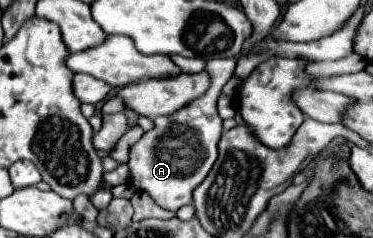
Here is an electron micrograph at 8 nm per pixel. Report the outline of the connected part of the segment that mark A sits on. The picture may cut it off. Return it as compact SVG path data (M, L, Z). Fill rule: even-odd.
M210 59L206 63L206 71L212 79L208 93L182 107L174 115L156 117L156 127L150 133L144 133L142 139L130 147L130 185L152 195L160 207L178 211L180 207L192 203L194 189L206 179L216 163L218 141L222 135L222 119L216 111L216 99L226 81L232 77L234 67L234 59Z

